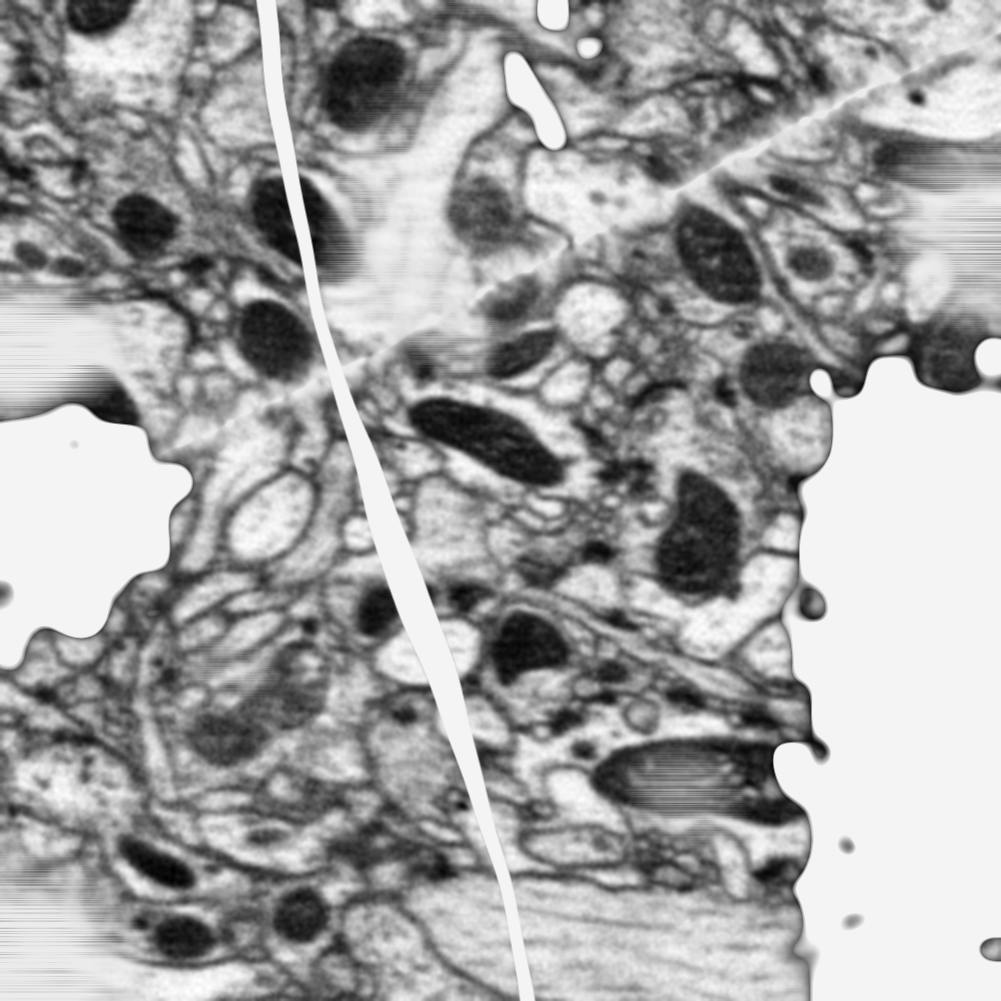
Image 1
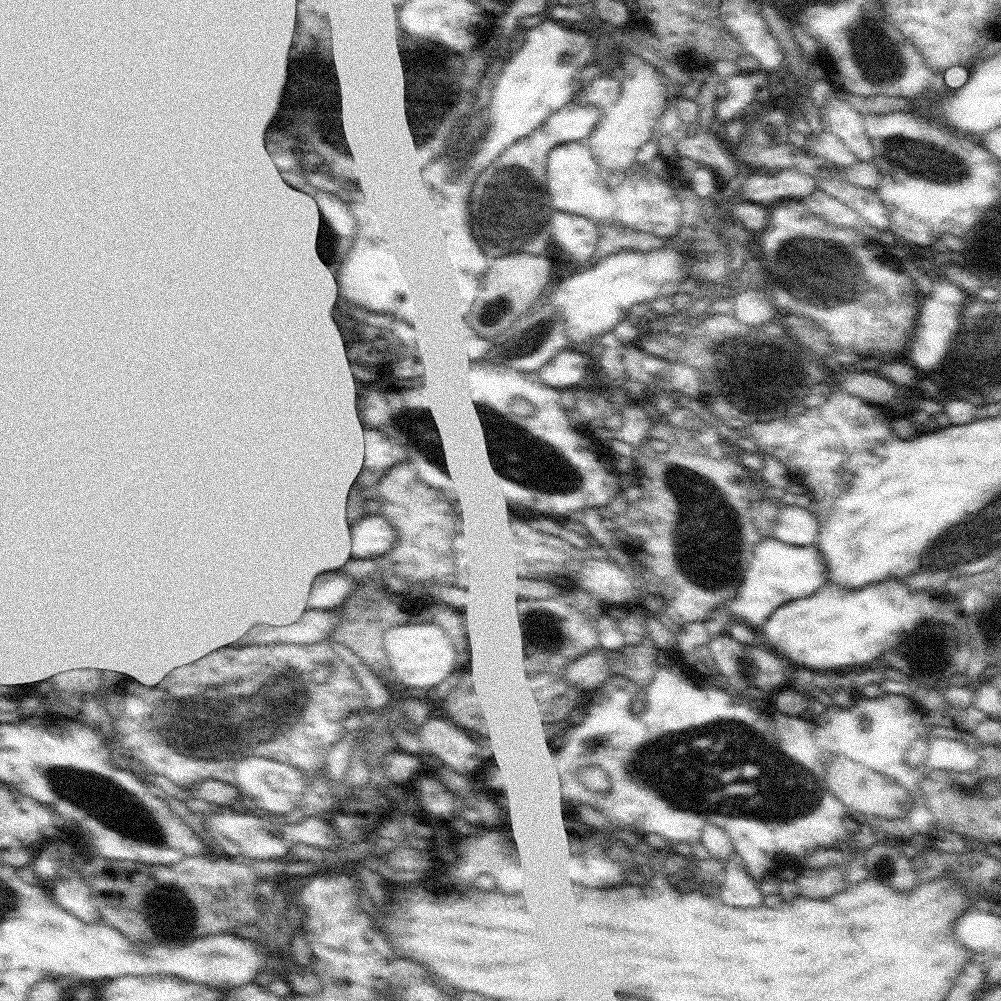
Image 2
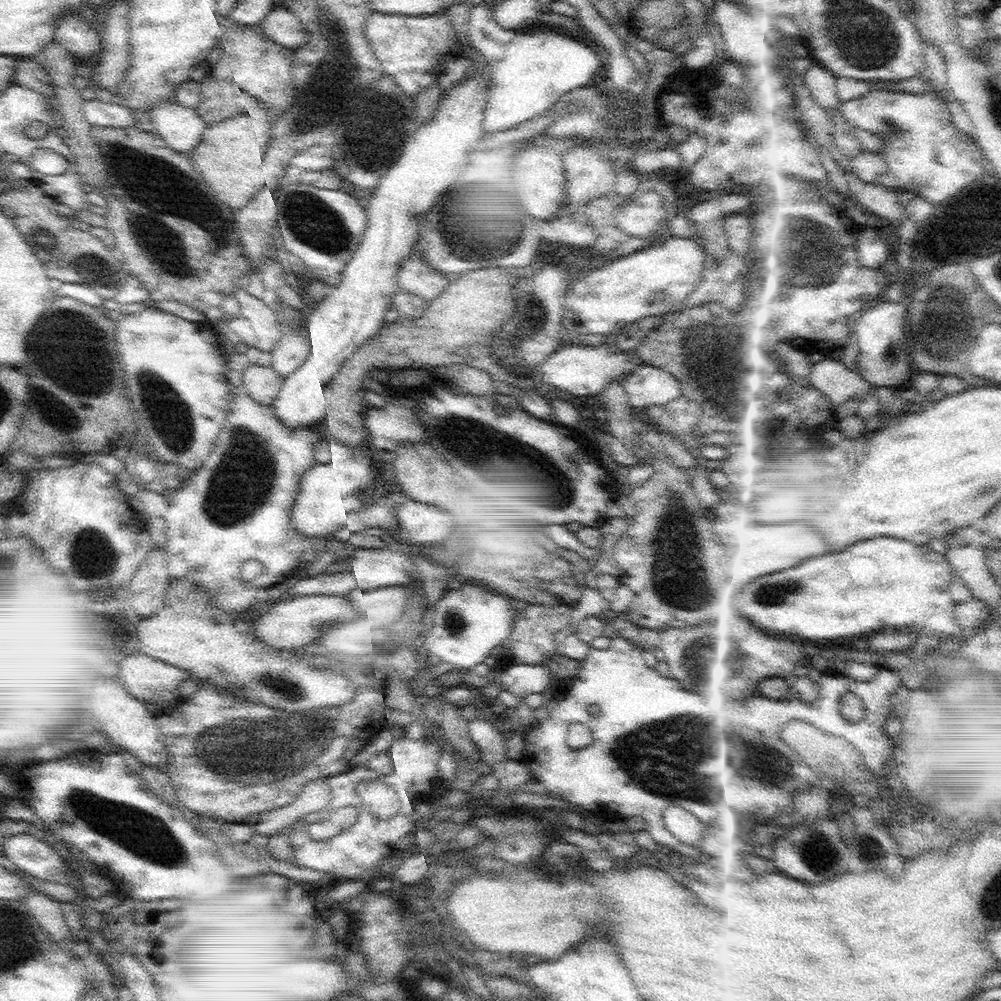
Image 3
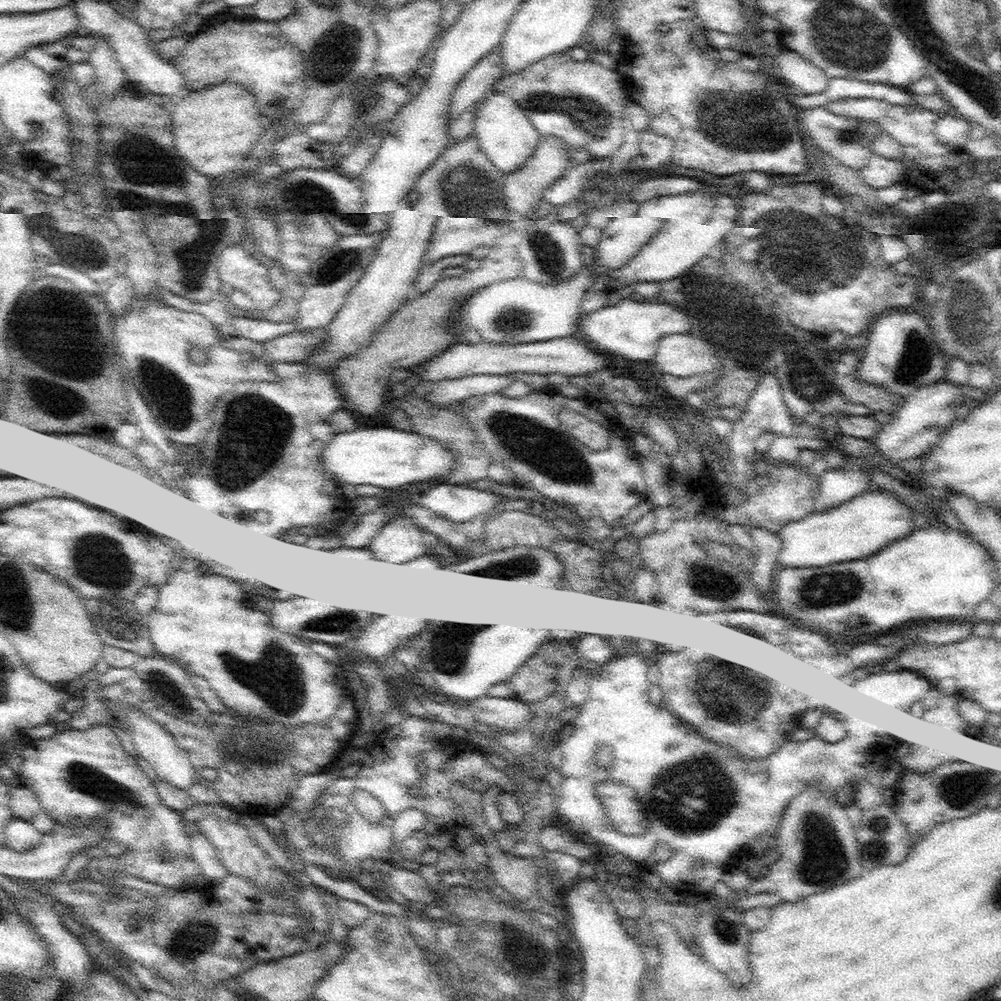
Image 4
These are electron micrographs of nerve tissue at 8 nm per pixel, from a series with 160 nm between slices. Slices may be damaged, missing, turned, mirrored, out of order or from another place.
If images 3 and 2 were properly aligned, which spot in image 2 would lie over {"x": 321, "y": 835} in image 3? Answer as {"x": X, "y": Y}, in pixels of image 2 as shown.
{"x": 281, "y": 815}

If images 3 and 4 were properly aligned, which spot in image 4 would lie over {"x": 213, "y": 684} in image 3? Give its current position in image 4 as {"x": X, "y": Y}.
{"x": 214, "y": 678}

